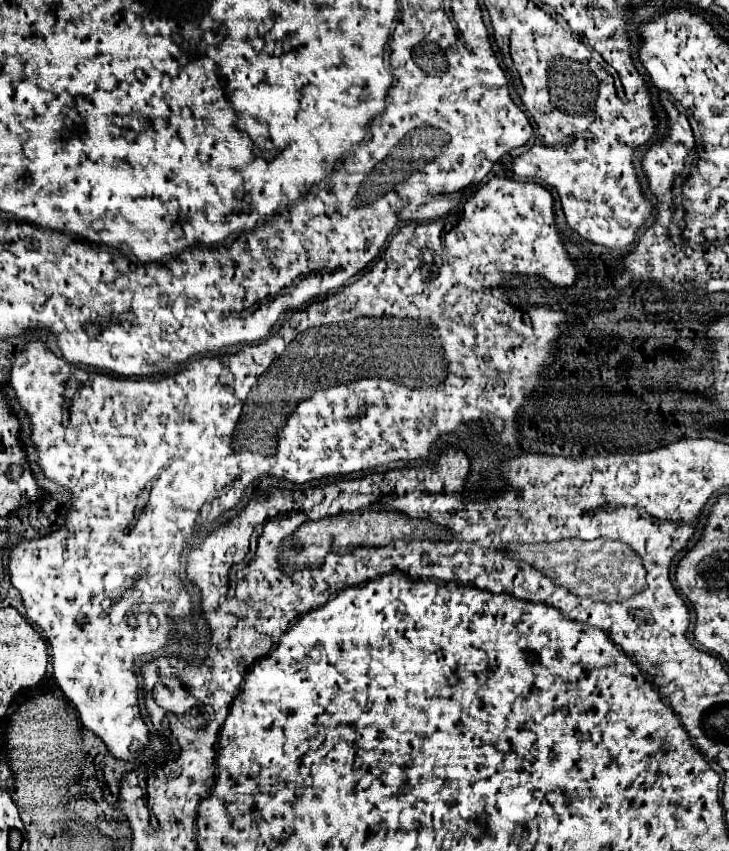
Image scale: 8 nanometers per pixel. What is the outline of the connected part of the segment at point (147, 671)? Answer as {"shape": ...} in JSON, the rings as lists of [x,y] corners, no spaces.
{"shape":[[[155,659],[153,662],[149,662],[149,664],[145,664],[145,666],[141,668],[143,689],[145,691],[151,690],[151,692],[153,692],[153,686],[155,686],[155,682],[157,682],[157,662],[158,659]]]}

